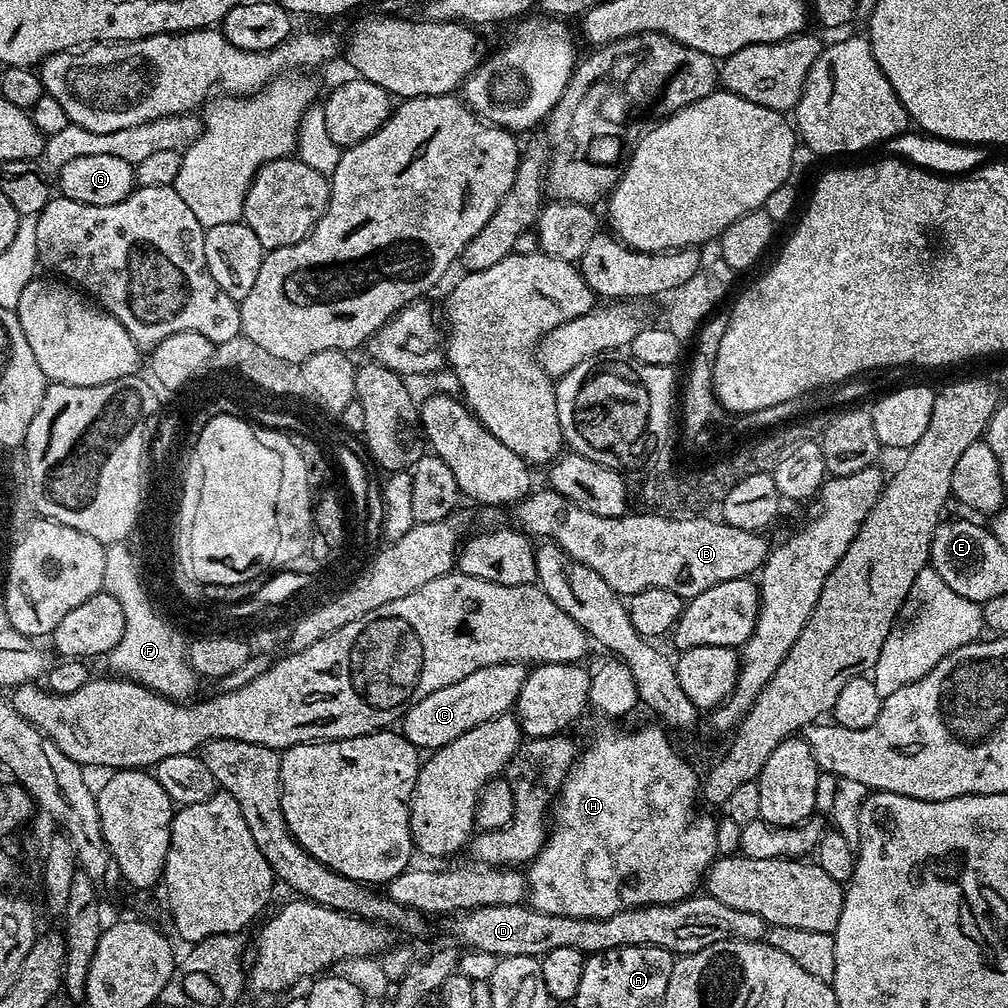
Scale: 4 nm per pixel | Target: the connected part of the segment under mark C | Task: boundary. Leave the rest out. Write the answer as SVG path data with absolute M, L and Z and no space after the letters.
M496 663L476 670L416 703L401 720L401 733L420 750L435 750L448 745L474 726L509 711L521 693L527 673L527 667L521 663Z

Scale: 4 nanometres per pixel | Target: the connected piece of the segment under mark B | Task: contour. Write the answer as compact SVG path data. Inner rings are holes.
M551 490L533 491L515 505L514 511L516 511L517 520L515 523L529 537L544 536L540 538L558 545L570 559L597 572L624 598L647 588L669 588L674 590L674 594L691 598L702 594L702 590L710 590L710 586L718 586L718 582L742 580L759 573L770 553L767 535L759 531L736 529L724 523L720 518L707 520L704 514L684 514L679 518L673 518L671 515L651 514L602 518L602 514L594 514L588 508L583 508L562 494Z

